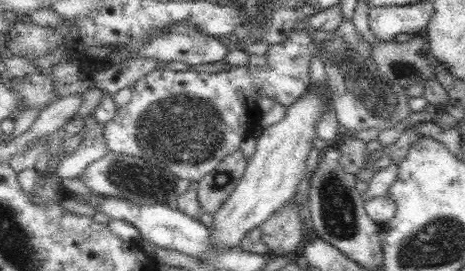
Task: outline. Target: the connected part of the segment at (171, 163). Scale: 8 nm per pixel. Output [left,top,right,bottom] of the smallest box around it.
[105,29,316,181]

